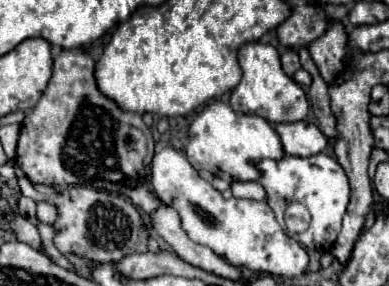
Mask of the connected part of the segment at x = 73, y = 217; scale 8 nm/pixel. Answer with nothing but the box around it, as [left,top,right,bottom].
[19,178,149,262]

